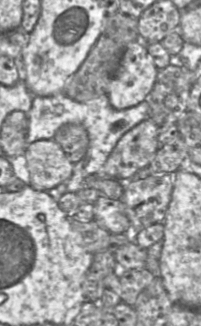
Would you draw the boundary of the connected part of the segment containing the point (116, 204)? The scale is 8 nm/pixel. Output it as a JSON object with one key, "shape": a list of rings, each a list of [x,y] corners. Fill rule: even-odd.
{"shape":[[[99,196],[94,204],[93,215],[96,223],[111,234],[131,233],[121,199]]]}

